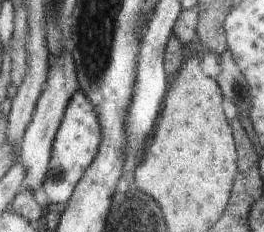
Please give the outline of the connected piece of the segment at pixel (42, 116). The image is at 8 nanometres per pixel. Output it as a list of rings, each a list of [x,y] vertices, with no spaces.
[[[62,53],[62,55],[64,55],[62,59],[58,59],[56,63],[52,63],[52,67],[49,67],[44,91],[38,98],[32,119],[24,132],[22,145],[20,145],[19,161],[26,167],[22,187],[32,191],[33,194],[43,185],[44,179],[46,179],[56,132],[58,127],[60,127],[60,123],[62,123],[66,105],[70,103],[72,95],[79,89],[78,80],[76,79],[75,61],[72,56],[68,57],[68,53]]]

